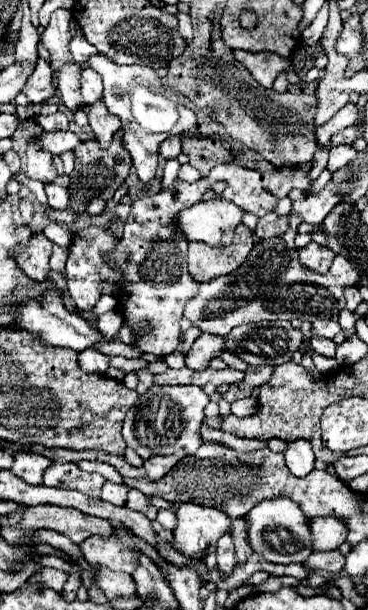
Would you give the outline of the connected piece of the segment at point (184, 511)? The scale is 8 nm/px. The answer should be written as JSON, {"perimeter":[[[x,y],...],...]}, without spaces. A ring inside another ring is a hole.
{"perimeter":[[[181,503],[177,507],[177,521],[179,521],[179,525],[173,533],[171,545],[191,559],[203,559],[207,553],[213,553],[217,539],[221,535],[229,533],[229,525],[231,525],[231,519],[225,517],[225,513],[221,513],[219,509],[201,507],[201,505],[195,505],[195,503]]]}

